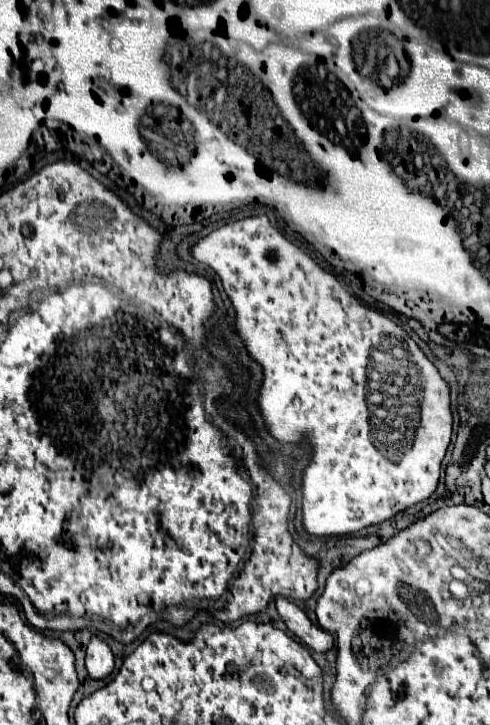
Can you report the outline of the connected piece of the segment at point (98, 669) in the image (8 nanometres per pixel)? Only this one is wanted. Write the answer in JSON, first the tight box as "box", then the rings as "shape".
{"box":[86,638,114,680],"shape":[[[92,638],[86,648],[86,670],[94,680],[102,680],[114,670],[114,656],[100,638]]]}

